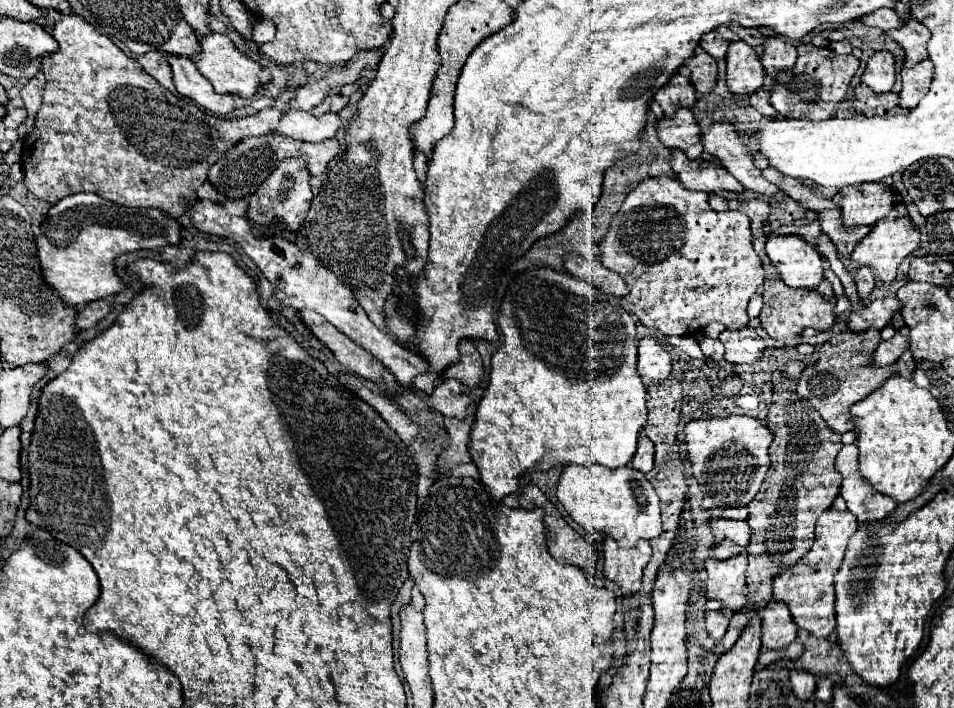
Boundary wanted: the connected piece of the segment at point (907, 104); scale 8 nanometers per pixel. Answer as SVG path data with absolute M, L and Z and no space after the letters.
M924 60L916 64L914 68L902 68L902 92L900 92L900 106L902 108L916 108L922 96L926 96L932 80L934 64L930 60Z

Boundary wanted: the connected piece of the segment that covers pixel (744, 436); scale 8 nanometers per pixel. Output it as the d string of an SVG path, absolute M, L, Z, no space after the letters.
M726 416L726 418L700 418L684 428L686 448L692 462L692 472L704 490L702 508L738 508L748 506L758 494L762 480L770 468L768 448L774 440L764 420L752 416Z

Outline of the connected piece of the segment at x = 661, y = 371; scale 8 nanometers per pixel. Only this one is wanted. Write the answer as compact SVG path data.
M646 336L638 342L638 374L642 378L664 380L670 376L672 360L670 354L654 336Z

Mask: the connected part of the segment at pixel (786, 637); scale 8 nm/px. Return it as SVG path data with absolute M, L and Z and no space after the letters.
M772 602L762 610L762 650L782 650L796 640L798 628L790 610L782 602Z

